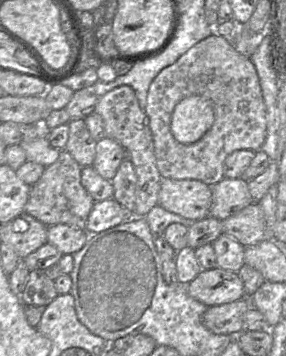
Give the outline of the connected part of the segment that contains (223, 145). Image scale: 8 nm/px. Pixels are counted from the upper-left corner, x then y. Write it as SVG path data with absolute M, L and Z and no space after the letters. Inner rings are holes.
M215 31L157 74L150 83L144 113L149 120L156 167L162 178L193 179L213 186L224 178L223 164L228 155L241 149L259 151L266 138L266 107L256 68L249 56L239 53L234 48L231 39L227 39ZM194 95L201 96L211 102L214 123L197 142L182 144L176 141L171 133L171 115L178 102Z

